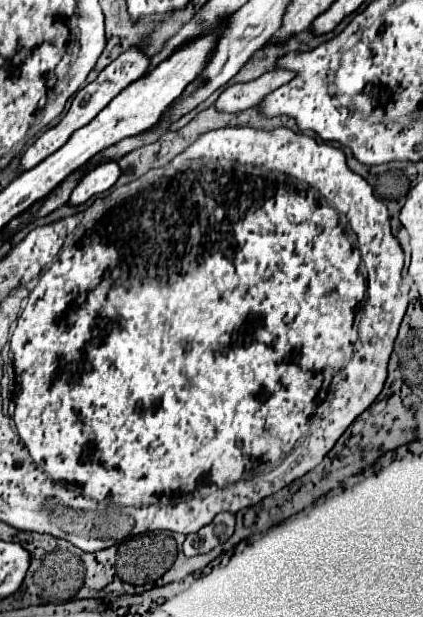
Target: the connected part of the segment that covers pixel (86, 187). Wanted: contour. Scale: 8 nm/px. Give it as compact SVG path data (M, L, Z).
M104 163L102 167L96 167L96 169L90 171L90 173L86 175L86 179L82 179L82 183L72 191L68 205L78 207L78 205L86 203L90 197L108 191L108 189L116 183L118 177L120 177L120 167L118 167L118 163Z

